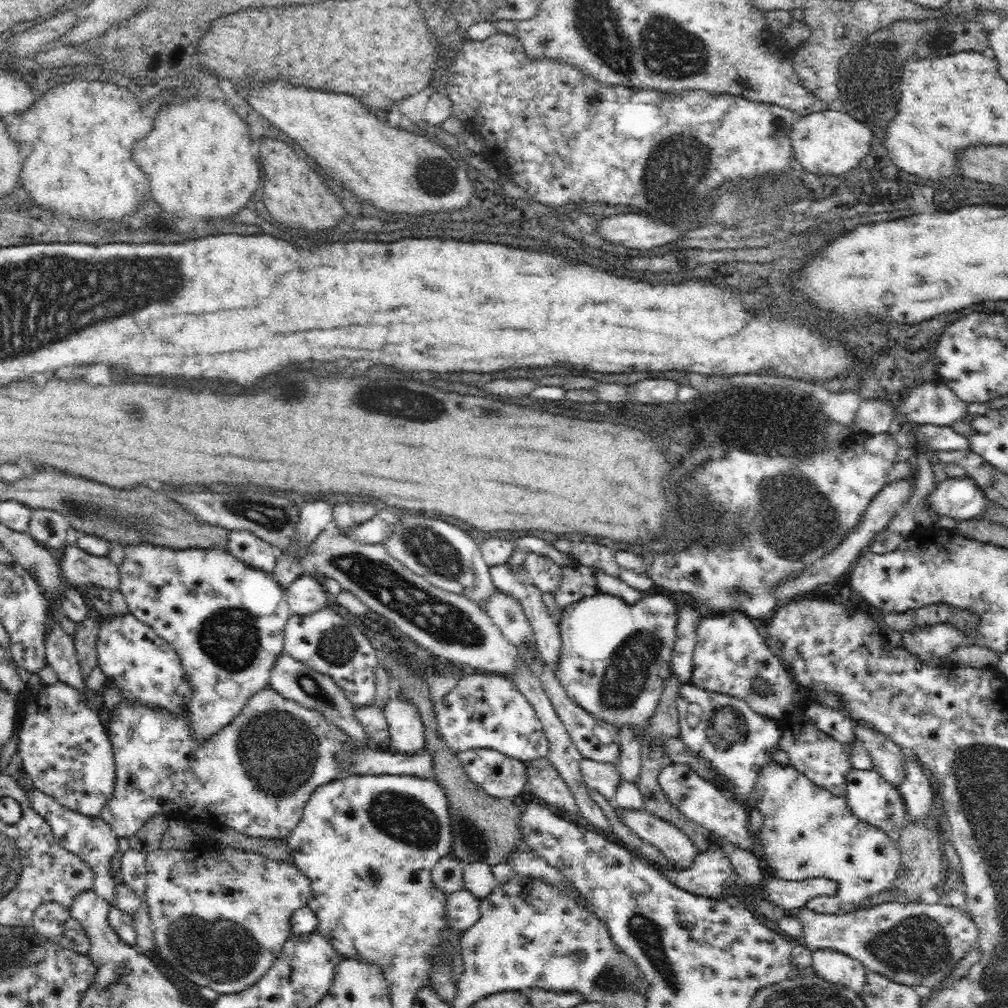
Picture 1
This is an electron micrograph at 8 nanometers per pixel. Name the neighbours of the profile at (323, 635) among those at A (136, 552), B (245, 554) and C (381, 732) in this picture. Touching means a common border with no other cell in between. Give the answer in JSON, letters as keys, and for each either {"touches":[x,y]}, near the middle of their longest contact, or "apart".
{"A":{"touches":[284,631]},"B":"apart","C":{"touches":[363,705]}}

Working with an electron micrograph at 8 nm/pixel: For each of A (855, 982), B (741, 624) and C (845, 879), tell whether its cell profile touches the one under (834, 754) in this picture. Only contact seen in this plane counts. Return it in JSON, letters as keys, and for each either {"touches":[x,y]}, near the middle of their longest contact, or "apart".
{"A":"apart","B":{"touches":[785,713]},"C":{"touches":[813,781]}}

